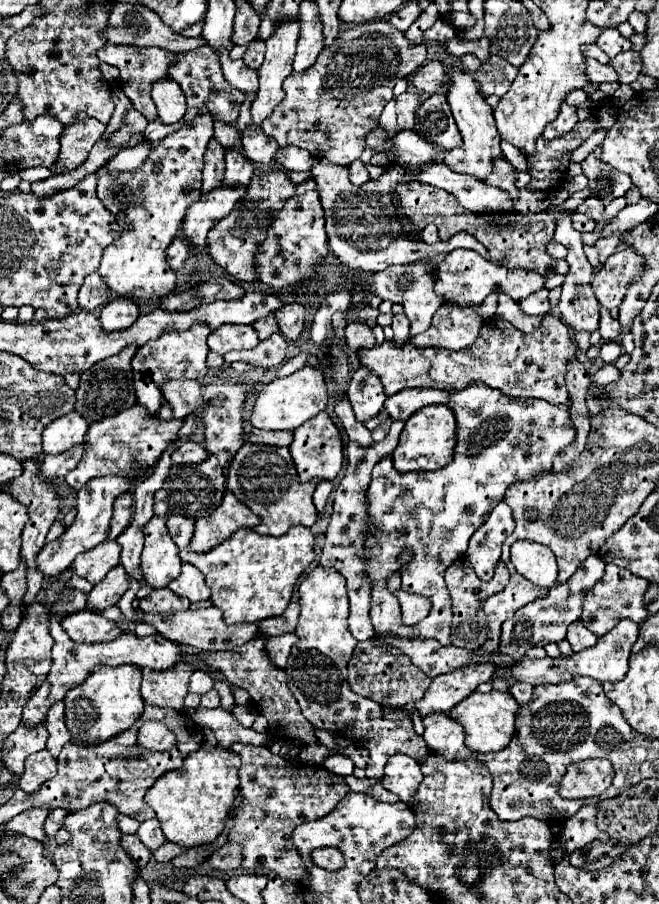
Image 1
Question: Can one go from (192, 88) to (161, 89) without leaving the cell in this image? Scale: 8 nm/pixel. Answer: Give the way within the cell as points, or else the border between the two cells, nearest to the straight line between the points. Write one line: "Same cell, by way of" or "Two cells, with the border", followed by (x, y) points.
Two cells, with the border (158, 116), (163, 124), (171, 125), (182, 120), (185, 112), (187, 112), (186, 98), (181, 87), (175, 80), (168, 77)

